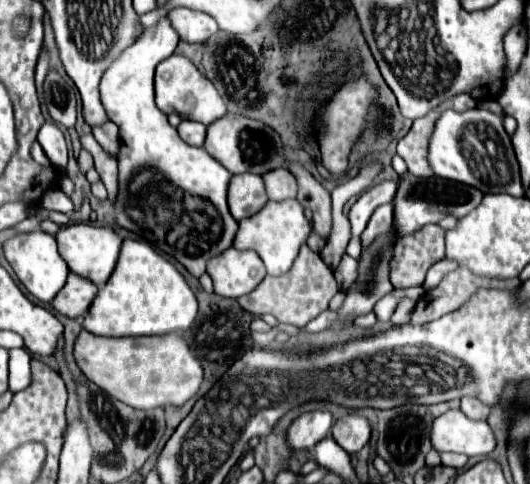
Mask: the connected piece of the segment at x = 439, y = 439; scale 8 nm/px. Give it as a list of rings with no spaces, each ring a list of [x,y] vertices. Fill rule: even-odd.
[[[448,410],[432,424],[432,448],[438,452],[458,452],[466,456],[486,456],[496,448],[496,438],[488,422],[476,422],[460,410]]]

